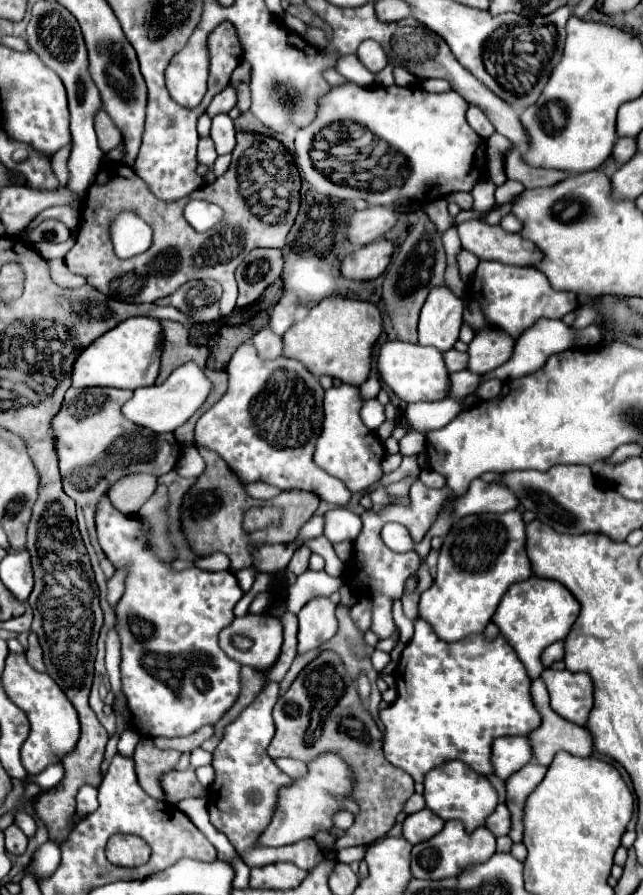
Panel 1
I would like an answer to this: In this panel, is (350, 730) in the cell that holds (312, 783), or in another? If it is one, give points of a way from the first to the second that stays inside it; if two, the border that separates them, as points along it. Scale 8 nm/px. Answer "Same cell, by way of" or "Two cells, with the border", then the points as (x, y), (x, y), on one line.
Two cells, with the border (307, 762), (314, 761), (315, 758), (322, 756), (324, 753), (338, 754), (351, 767), (352, 777), (354, 778), (353, 788), (351, 788), (351, 798)

